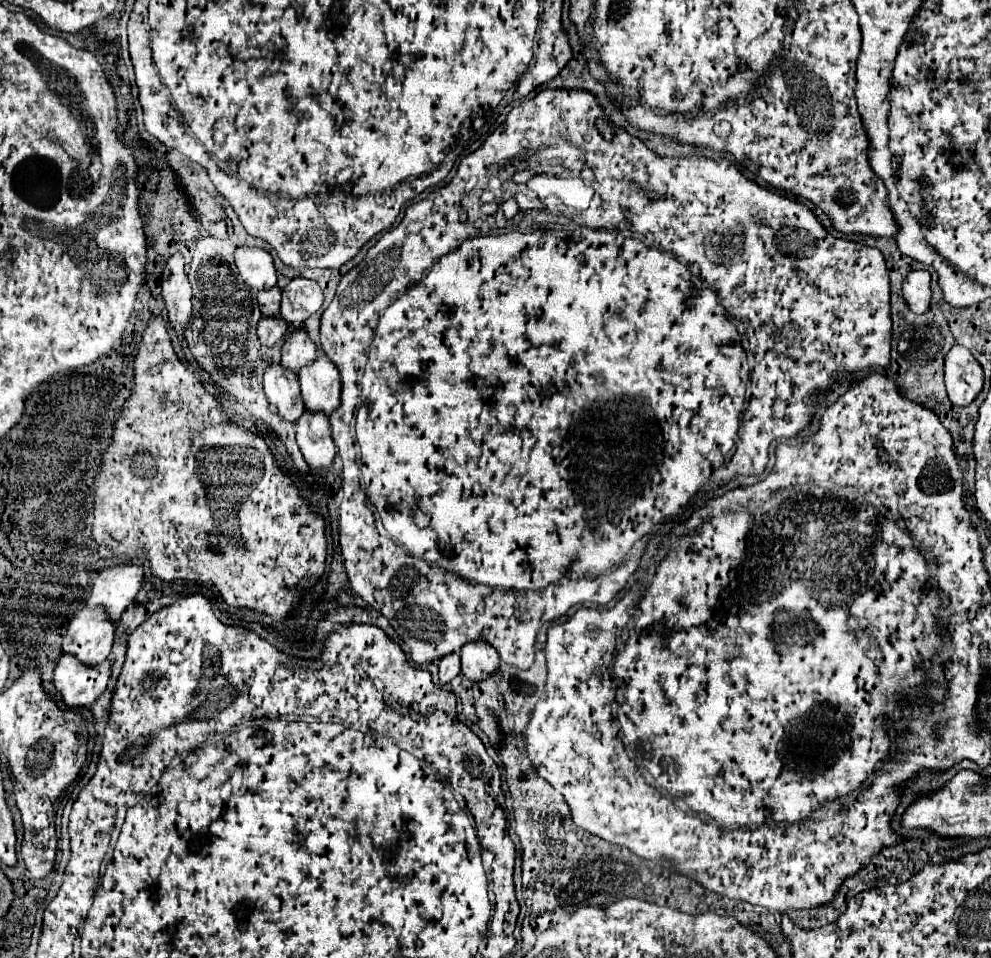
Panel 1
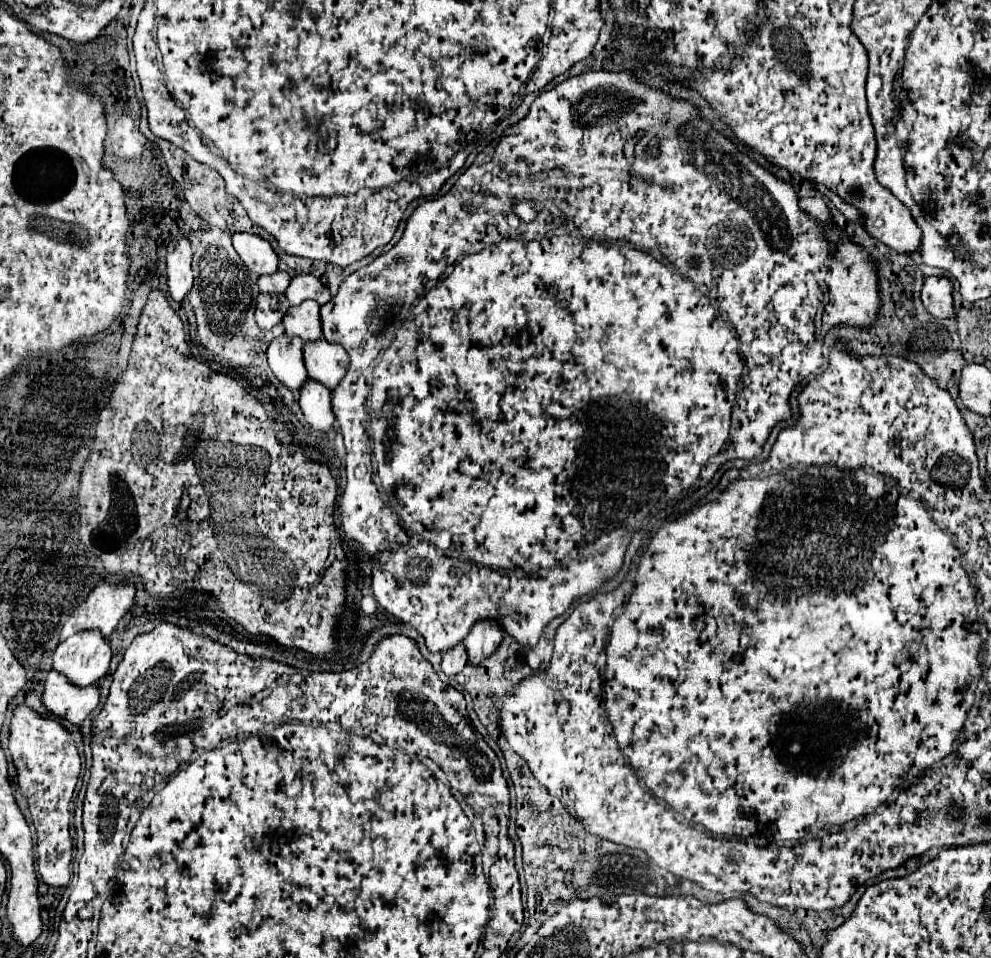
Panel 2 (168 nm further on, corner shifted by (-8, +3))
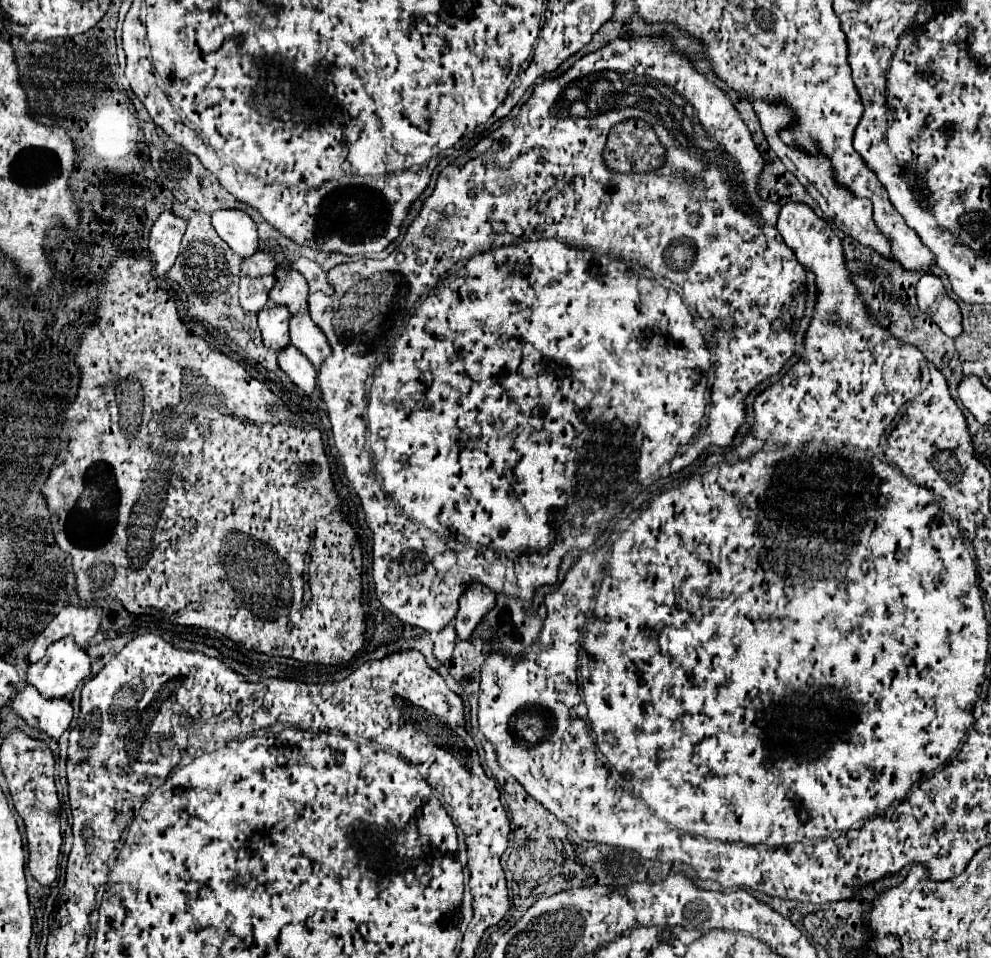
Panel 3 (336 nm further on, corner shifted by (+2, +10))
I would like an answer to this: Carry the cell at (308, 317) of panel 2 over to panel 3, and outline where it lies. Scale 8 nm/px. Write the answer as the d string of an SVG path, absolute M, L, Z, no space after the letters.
M288 260L278 262L278 268L274 270L276 284L270 290L270 306L272 304L282 304L286 306L292 314L302 312L308 308L306 298L308 298L308 284L306 278L290 266Z

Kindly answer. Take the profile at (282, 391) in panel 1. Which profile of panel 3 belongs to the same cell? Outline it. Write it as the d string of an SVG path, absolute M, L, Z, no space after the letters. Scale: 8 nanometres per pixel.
M286 306L262 308L258 312L258 326L260 326L266 348L280 352L282 346L286 346L290 342L288 320L290 320L290 312Z

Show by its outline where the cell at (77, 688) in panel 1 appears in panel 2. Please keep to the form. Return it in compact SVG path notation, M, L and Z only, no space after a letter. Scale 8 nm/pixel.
M50 671L42 695L42 703L54 715L80 725L100 703L100 687L78 687L66 675Z

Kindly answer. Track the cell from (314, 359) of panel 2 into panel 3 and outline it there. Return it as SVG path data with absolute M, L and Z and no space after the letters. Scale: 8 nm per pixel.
M298 312L290 316L290 342L318 368L326 356L330 356L330 346L320 332L320 328L312 322L308 312Z

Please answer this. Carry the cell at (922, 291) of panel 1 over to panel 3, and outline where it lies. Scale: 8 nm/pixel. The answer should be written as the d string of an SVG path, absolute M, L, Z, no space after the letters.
M926 274L920 278L916 286L918 306L924 314L928 314L940 330L950 336L958 338L962 334L962 314L958 304L946 294L942 280L934 274Z

